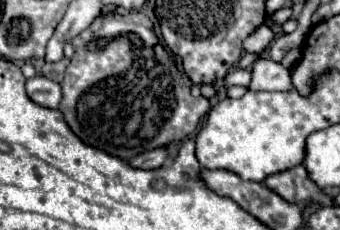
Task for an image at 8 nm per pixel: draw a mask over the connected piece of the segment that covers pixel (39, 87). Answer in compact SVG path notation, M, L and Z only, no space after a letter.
M36 75L26 81L26 93L32 101L36 101L38 105L50 107L50 109L58 109L58 103L62 99L60 85L42 75Z

